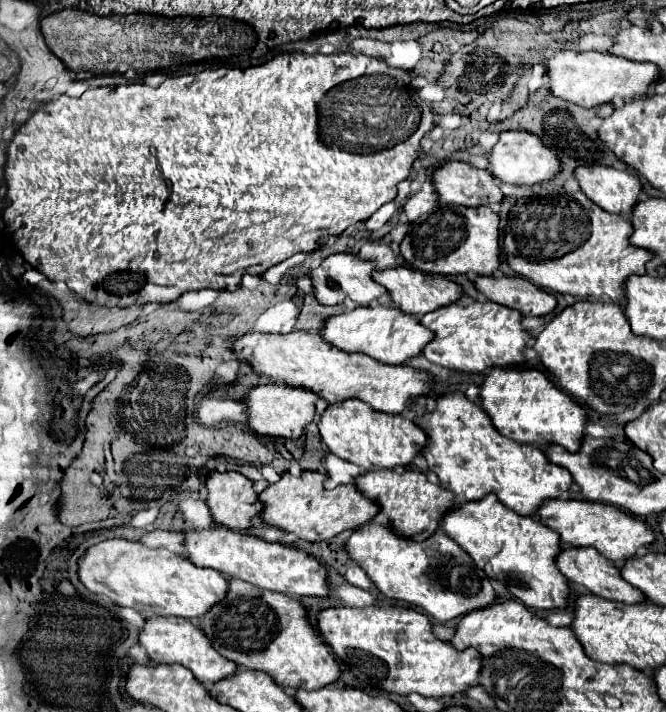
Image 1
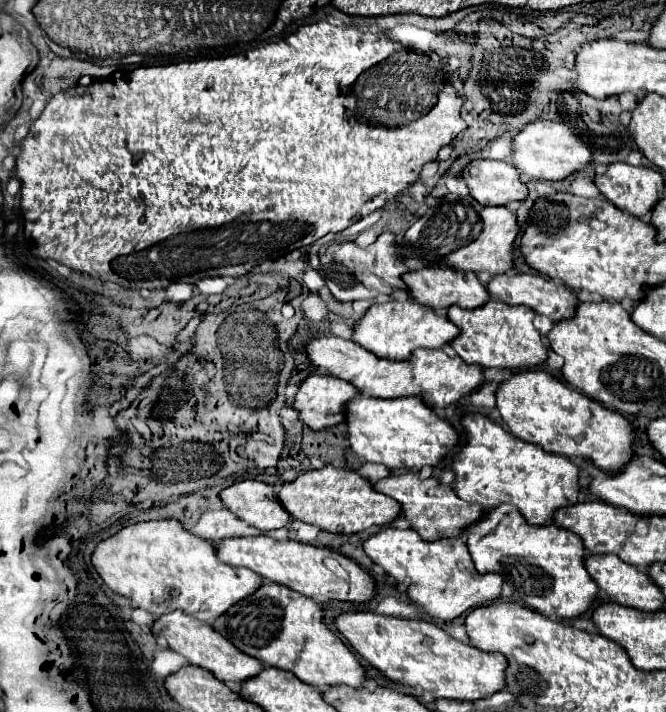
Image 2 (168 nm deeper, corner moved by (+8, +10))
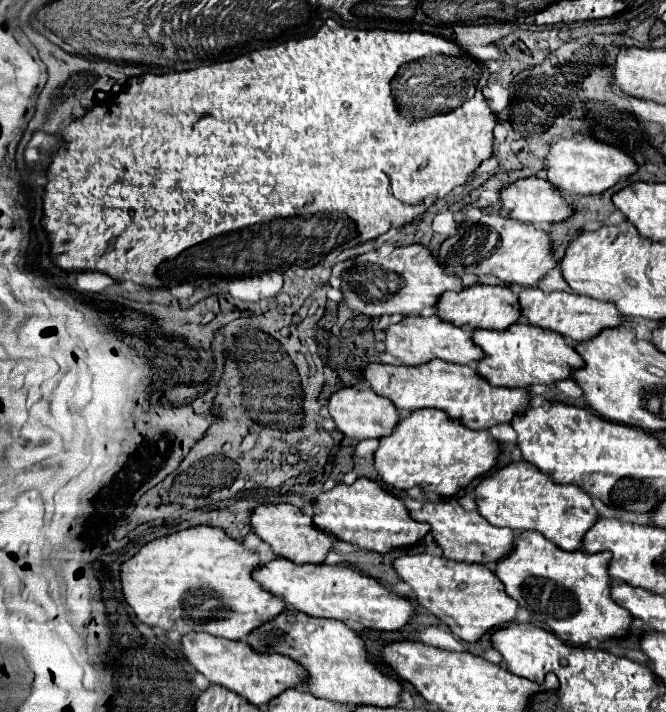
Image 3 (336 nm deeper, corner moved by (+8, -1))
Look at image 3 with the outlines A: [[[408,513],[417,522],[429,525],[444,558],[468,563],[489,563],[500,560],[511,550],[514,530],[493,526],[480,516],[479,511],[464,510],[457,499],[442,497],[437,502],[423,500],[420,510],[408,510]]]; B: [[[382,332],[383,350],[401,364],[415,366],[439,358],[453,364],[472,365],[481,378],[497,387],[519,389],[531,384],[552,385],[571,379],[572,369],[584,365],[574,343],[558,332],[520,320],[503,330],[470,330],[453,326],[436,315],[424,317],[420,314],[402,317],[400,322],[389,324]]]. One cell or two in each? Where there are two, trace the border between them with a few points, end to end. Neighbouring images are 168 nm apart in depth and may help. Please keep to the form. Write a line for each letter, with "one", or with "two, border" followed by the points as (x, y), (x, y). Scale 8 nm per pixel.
A: one
B: two, border (471, 330), (470, 338), (483, 353), (475, 365)

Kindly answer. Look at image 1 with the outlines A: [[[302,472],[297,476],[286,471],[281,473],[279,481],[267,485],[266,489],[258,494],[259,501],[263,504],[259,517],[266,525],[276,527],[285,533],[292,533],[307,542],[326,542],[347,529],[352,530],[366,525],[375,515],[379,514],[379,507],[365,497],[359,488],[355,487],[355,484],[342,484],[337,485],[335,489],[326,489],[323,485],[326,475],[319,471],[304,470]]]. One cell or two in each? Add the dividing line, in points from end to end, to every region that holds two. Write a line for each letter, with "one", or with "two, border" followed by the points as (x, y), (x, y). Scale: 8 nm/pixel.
A: one

